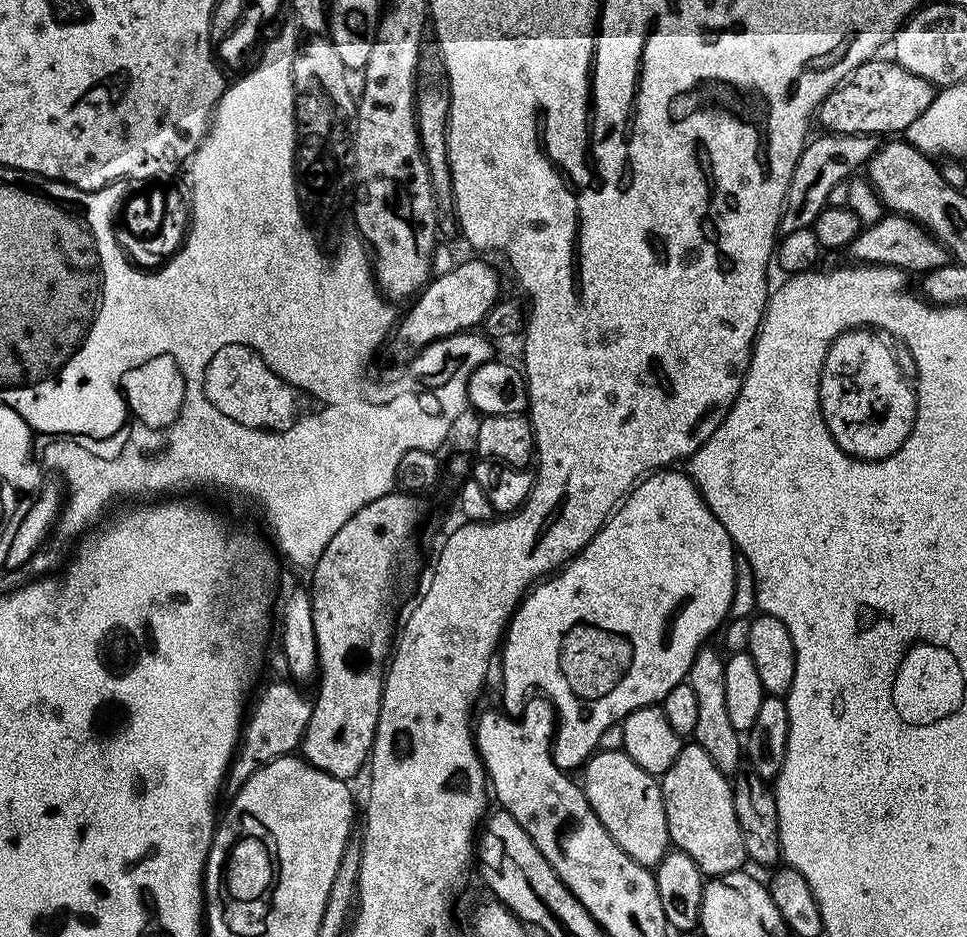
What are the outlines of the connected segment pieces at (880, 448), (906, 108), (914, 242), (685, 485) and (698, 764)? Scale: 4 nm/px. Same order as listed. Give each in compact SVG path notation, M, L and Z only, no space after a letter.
M849 328L834 338L822 362L820 409L824 421L840 449L860 460L893 456L906 442L916 421L913 385L904 381L900 364L887 342L883 335L867 328Z
M873 58L867 60L862 66L858 66L848 75L847 80L841 82L837 88L826 97L820 104L818 113L818 124L825 133L841 132L842 134L862 134L863 136L883 137L883 132L888 134L907 133L910 122L918 119L918 114L922 114L934 102L937 89L926 78L918 78L918 74L910 74L902 65L896 63L895 59L880 60Z
M884 214L880 219L873 220L867 226L861 227L860 233L854 238L854 242L848 245L846 249L847 255L850 254L855 263L858 264L884 264L887 268L898 268L905 273L917 272L923 274L926 272L933 272L939 267L945 267L950 262L948 249L931 234L926 234L926 229L917 222L911 220L908 216L901 216L899 214Z
M657 470L643 477L608 517L608 521L600 527L596 537L578 555L563 565L558 574L549 575L539 581L521 600L520 607L508 622L502 641L502 655L499 657L499 660L501 659L500 676L504 679L505 686L503 711L509 716L519 717L520 713L525 711L524 699L527 698L531 688L541 688L552 699L550 704L558 721L552 741L552 761L559 768L573 770L572 768L577 767L576 769L579 769L588 757L597 751L596 743L603 738L607 728L615 729L624 717L629 716L634 710L659 705L666 698L666 694L674 690L674 686L685 683L697 652L705 647L707 640L704 639L711 632L719 633L722 625L729 619L728 611L731 610L732 599L736 596L737 549L732 543L730 534L726 534L722 522L718 522L710 506L706 506L692 477L684 470L672 471L676 470Z
M688 742L681 747L678 758L674 758L674 766L670 766L670 770L666 770L660 780L660 793L664 799L671 847L690 854L690 858L694 858L700 871L708 878L739 872L748 860L742 842L742 830L738 830L738 818L734 814L732 786L729 777L724 777L720 772L723 772L721 765L716 764L702 746Z

